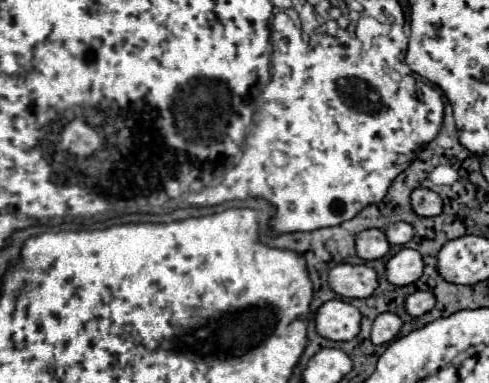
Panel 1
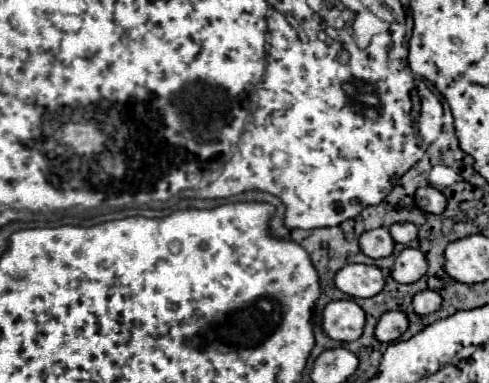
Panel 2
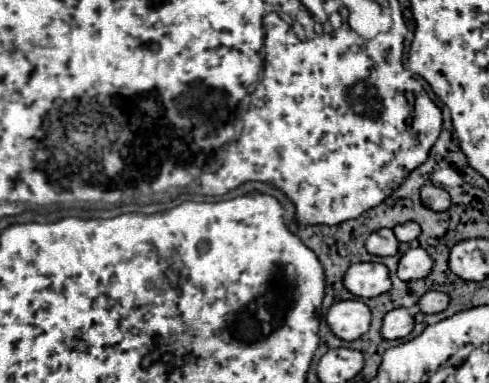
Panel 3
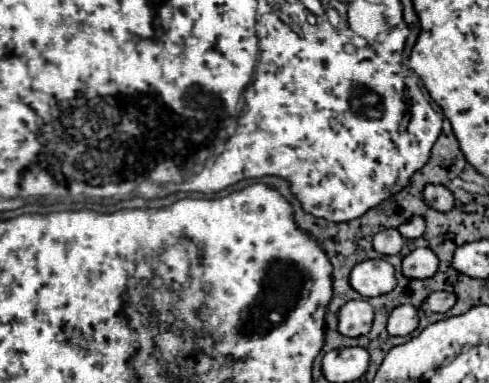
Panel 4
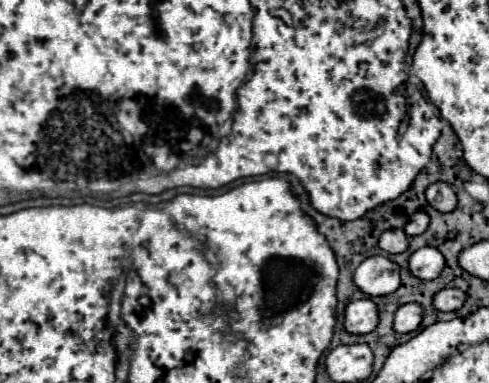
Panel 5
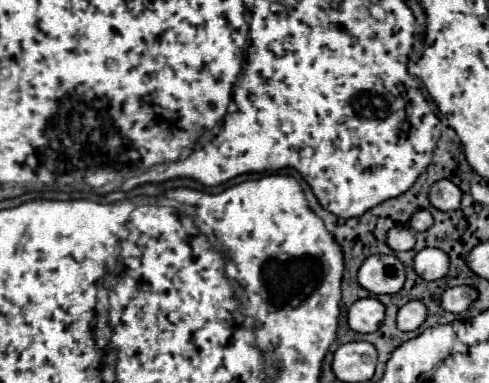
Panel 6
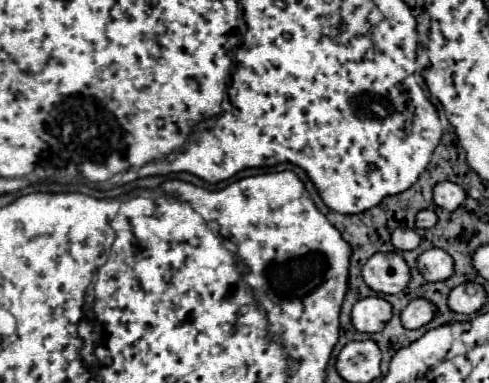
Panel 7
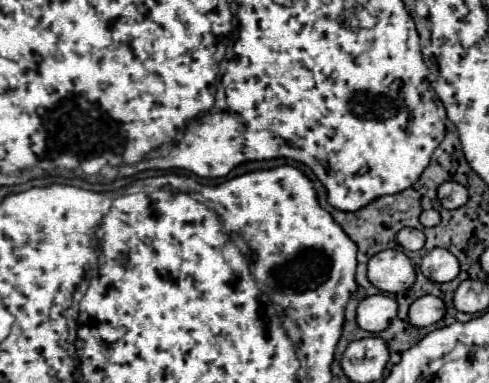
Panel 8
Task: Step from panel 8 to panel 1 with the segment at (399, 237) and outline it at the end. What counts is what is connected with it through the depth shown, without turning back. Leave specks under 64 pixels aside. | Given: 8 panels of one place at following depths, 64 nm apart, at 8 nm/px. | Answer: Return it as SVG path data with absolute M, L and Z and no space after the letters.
M370 228L370 230L362 230L356 236L356 256L362 260L382 258L388 254L388 250L390 250L390 244L382 230Z

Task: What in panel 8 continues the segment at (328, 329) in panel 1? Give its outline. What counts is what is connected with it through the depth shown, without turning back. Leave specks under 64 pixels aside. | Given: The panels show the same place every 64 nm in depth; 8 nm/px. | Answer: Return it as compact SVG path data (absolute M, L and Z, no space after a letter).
M386 294L364 298L356 308L356 322L366 332L382 332L396 318L396 300Z

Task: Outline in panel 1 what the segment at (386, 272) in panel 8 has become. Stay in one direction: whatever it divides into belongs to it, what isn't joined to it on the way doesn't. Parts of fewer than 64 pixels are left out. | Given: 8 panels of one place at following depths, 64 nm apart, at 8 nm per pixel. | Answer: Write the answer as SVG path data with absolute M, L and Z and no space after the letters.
M338 264L328 272L328 286L342 298L368 298L378 280L366 264Z

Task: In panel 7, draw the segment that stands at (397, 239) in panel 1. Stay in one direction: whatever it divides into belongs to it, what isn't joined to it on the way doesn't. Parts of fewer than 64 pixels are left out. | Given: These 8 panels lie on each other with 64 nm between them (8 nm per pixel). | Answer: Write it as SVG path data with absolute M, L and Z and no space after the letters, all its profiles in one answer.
M420 210L416 214L416 228L432 228L436 224L436 214L432 210Z

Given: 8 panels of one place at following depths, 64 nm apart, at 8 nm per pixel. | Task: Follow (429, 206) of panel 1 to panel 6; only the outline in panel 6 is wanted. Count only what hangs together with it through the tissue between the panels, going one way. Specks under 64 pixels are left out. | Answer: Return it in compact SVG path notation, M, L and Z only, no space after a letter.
M438 180L430 188L430 204L442 212L452 212L460 206L462 192L450 180Z

